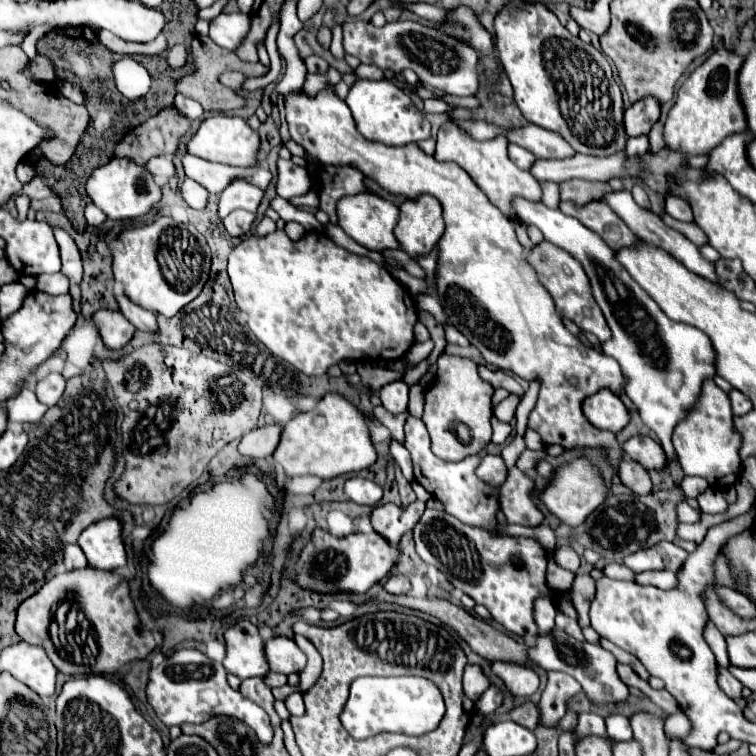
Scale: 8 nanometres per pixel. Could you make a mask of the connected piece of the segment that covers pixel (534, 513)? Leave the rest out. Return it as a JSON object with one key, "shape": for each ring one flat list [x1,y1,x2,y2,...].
{"shape":[[516,466,510,468,508,480,500,488,498,502,510,524,538,526,544,520,544,514,540,512,538,502,536,502,534,480,530,480]]}

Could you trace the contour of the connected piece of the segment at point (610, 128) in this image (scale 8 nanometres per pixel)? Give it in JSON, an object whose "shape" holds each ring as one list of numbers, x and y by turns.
{"shape":[[544,4,504,8,494,28,498,58,512,82,514,102,530,124,558,132,580,154,612,156,626,148,622,94,602,52,572,36]]}

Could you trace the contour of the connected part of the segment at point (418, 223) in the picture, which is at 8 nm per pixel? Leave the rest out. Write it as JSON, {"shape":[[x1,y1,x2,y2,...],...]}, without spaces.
{"shape":[[420,194,418,198,402,202,394,234,408,256,432,252,444,234,440,202,430,194]]}

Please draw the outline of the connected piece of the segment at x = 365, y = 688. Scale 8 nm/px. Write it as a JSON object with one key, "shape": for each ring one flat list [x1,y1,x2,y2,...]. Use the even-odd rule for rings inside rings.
{"shape":[[422,676,402,678,358,678,350,686,350,698,342,712,342,724,354,738,370,738,380,732,426,734,434,730,444,716,444,698,440,688]]}

